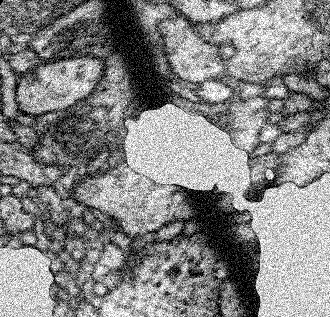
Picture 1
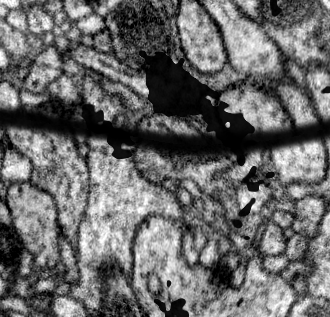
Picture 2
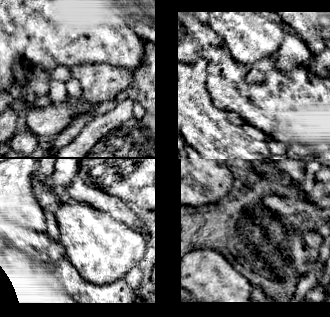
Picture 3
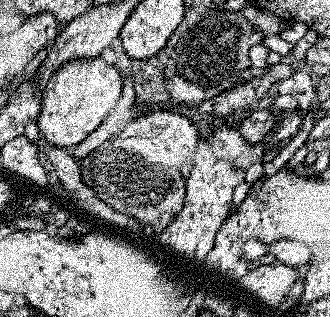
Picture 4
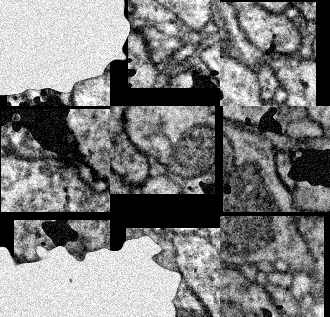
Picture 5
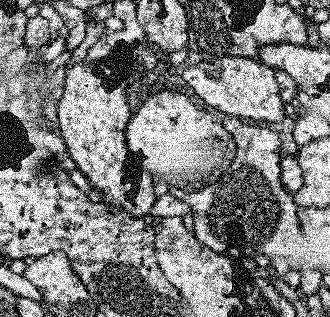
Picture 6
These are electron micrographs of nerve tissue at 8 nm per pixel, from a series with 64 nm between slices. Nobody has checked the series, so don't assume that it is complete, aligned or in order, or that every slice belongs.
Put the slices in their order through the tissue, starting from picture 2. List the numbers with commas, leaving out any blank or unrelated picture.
2, 4, 3, 1, 6, 5

